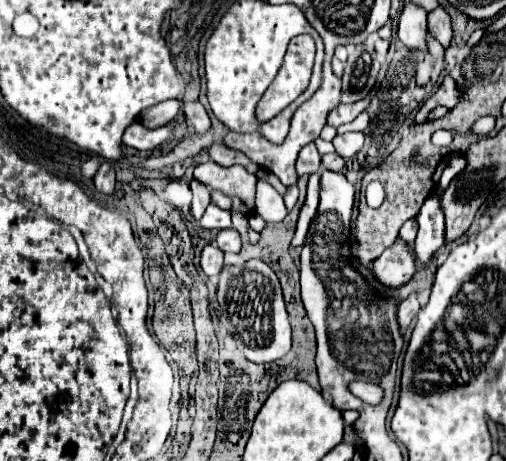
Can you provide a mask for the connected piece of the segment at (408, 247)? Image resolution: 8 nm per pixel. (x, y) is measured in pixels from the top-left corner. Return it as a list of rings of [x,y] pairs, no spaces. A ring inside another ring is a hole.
[[[398,238],[394,246],[386,248],[382,256],[374,260],[372,272],[384,286],[396,288],[406,284],[416,272],[416,254],[412,250],[412,244]]]

